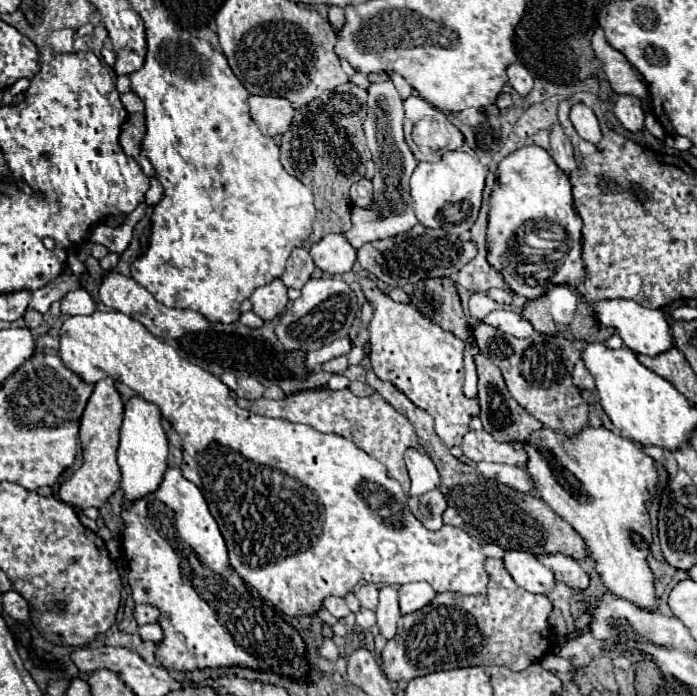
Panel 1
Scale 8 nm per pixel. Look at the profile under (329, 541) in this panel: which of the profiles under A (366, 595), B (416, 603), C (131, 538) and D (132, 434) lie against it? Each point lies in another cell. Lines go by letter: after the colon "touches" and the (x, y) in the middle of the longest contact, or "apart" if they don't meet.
A: touches (366, 582)
B: touches (420, 580)
C: touches (226, 546)
D: touches (154, 403)

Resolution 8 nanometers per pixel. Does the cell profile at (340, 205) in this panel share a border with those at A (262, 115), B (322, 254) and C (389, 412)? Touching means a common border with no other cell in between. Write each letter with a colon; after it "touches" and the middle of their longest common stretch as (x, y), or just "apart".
A: touches (291, 123)
B: touches (324, 237)
C: apart

